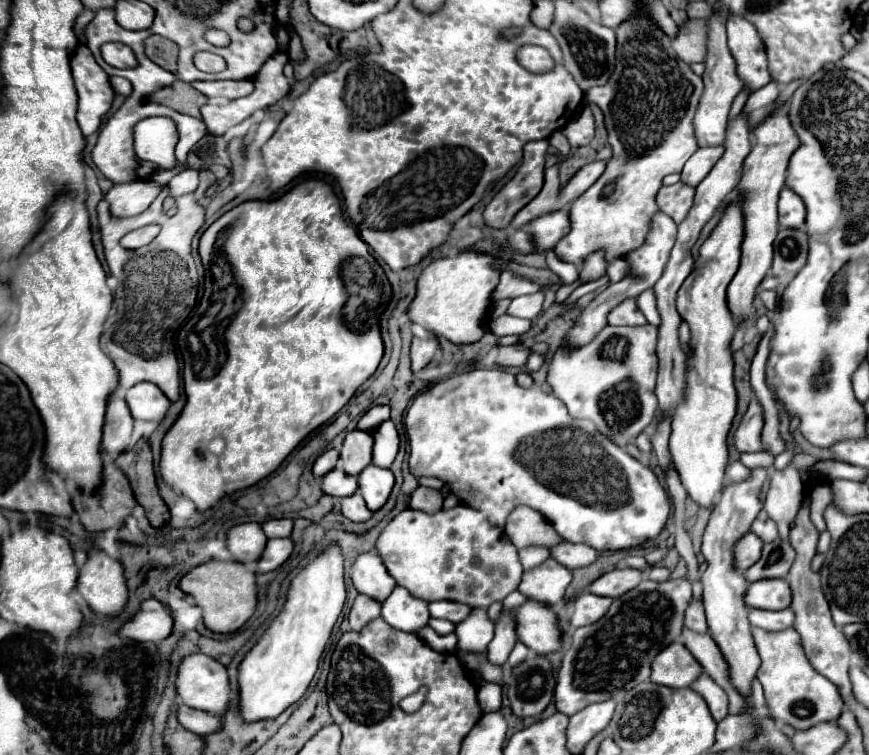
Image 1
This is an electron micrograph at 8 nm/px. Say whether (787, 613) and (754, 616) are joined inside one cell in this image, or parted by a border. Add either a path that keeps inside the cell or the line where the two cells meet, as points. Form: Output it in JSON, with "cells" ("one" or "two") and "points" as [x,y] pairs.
{"cells":"one","points":[[757,618]]}

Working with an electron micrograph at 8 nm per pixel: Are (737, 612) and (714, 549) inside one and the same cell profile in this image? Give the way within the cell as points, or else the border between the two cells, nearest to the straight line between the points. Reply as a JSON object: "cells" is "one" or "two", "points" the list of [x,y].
{"cells":"one","points":[[718,582]]}

